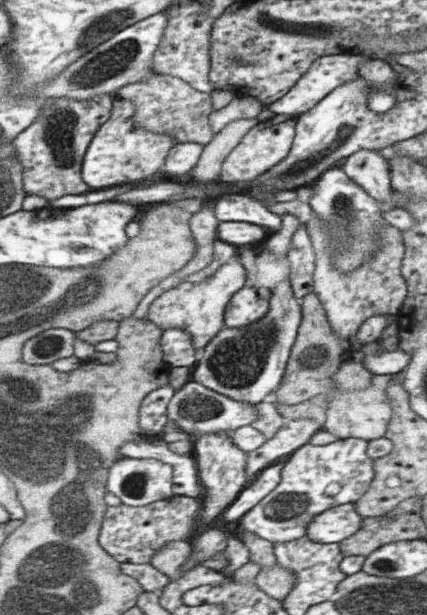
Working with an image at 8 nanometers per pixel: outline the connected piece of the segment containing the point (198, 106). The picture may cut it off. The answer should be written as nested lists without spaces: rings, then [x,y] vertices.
[[[156,74],[150,80],[122,88],[122,92],[118,92],[116,98],[128,100],[136,106],[134,122],[138,126],[152,130],[152,132],[166,132],[166,134],[174,136],[180,144],[194,142],[194,144],[206,146],[214,138],[214,132],[210,126],[210,114],[212,114],[210,94],[196,92],[188,82],[184,82],[180,78]]]

